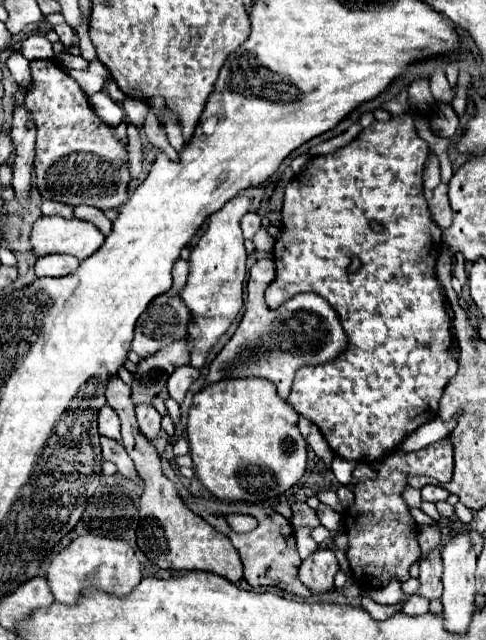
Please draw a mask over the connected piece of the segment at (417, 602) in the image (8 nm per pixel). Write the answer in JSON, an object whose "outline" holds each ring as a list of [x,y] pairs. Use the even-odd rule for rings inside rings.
{"outline":[[[412,595],[404,605],[402,605],[402,611],[404,613],[410,613],[410,615],[422,615],[422,613],[428,613],[428,599],[420,597],[420,595]]]}

